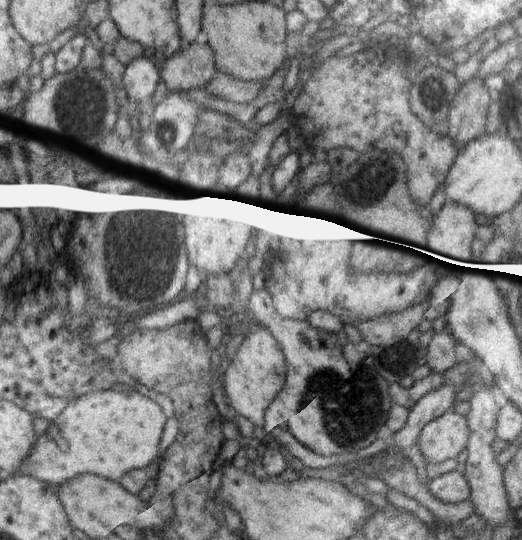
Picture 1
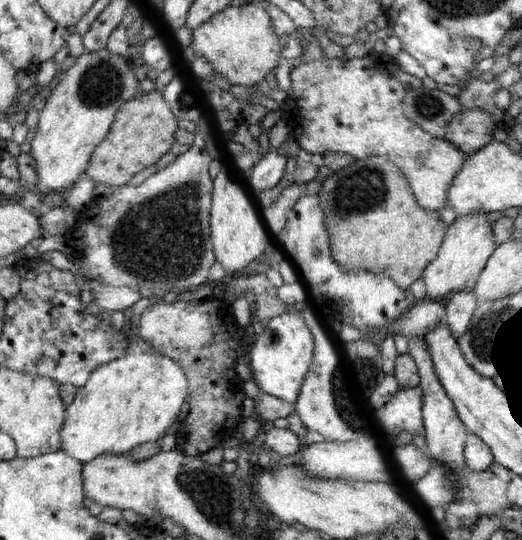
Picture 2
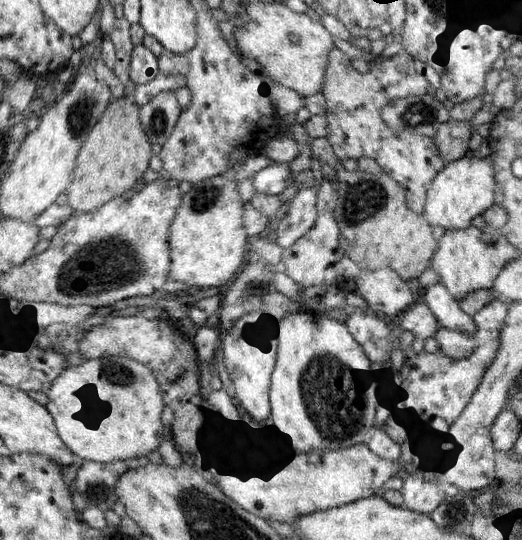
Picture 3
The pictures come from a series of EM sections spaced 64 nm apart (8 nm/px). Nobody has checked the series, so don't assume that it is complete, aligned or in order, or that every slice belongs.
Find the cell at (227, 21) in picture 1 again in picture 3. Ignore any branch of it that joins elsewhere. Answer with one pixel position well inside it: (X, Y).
(291, 46)

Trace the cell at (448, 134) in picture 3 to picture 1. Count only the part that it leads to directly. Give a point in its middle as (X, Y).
(467, 116)

